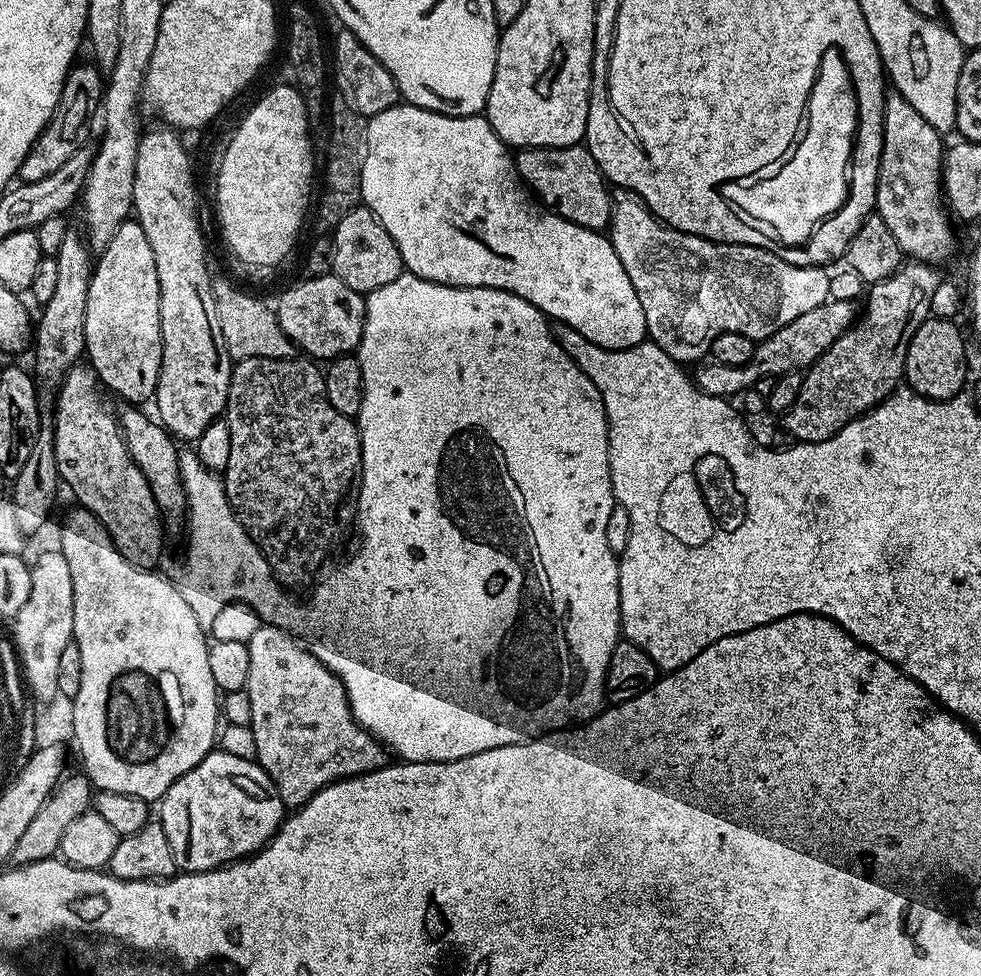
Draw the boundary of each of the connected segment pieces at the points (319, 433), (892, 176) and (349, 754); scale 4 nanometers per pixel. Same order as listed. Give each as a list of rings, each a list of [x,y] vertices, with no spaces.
[[[248,356],[245,360],[236,360],[233,363],[226,409],[226,421],[230,430],[230,460],[222,471],[226,498],[238,522],[243,526],[244,533],[262,550],[272,573],[288,590],[300,590],[296,588],[302,587],[303,584],[311,585],[317,573],[325,567],[324,559],[331,554],[336,540],[342,539],[347,534],[348,527],[350,529],[353,527],[356,518],[356,503],[360,497],[360,471],[362,470],[362,442],[357,421],[346,414],[338,414],[338,410],[330,406],[330,398],[326,398],[321,365],[308,358],[296,359],[275,360],[274,358]]]
[[[888,92],[875,215],[890,226],[890,234],[898,238],[898,246],[905,257],[933,266],[940,266],[943,260],[950,259],[956,248],[953,221],[942,195],[946,144],[940,140],[943,139],[938,129],[930,126],[930,122],[926,122],[926,118],[922,118],[922,114],[918,114],[918,110],[914,110],[914,106],[910,106],[900,92]]]
[[[340,692],[340,700],[288,700],[288,708],[284,708],[284,704],[268,704],[268,708],[264,708],[264,716],[260,716],[260,724],[249,724],[248,728],[257,764],[274,782],[285,807],[292,810],[304,805],[326,785],[349,776],[363,776],[385,767],[388,762],[384,746],[353,719],[345,692]]]

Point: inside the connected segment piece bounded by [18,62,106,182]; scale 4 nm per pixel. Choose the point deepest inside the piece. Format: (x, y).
(83, 91)

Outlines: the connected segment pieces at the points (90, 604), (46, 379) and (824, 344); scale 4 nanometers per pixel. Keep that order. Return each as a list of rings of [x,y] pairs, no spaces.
[[[79,506],[73,507],[73,512],[64,520],[64,525],[60,528],[60,544],[58,551],[66,558],[66,562],[70,569],[70,582],[74,582],[74,630],[72,631],[72,639],[78,646],[78,654],[82,654],[82,682],[78,686],[78,694],[73,698],[73,722],[74,722],[74,745],[80,751],[80,756],[84,759],[84,767],[82,772],[91,781],[93,789],[102,792],[117,792],[118,794],[130,794],[134,798],[142,798],[149,802],[159,801],[170,790],[170,786],[174,786],[174,782],[178,782],[178,778],[182,778],[182,774],[186,774],[190,770],[194,770],[194,766],[198,766],[198,762],[202,762],[208,757],[209,752],[213,751],[216,740],[216,716],[218,720],[218,689],[214,682],[214,677],[210,674],[210,658],[208,657],[209,637],[206,630],[198,622],[198,618],[194,618],[194,610],[190,610],[190,606],[186,603],[186,598],[182,598],[179,587],[175,583],[172,584],[164,576],[159,576],[159,571],[149,570],[147,568],[139,568],[130,562],[126,562],[126,558],[122,558],[122,554],[118,554],[118,550],[114,546],[114,542],[110,538],[110,534],[102,526],[102,522],[98,522],[98,518],[93,512],[88,512],[85,508]]]
[[[70,230],[66,238],[62,238],[62,246],[55,256],[58,262],[58,282],[54,285],[54,294],[50,302],[46,302],[39,309],[40,320],[34,324],[34,348],[36,344],[36,368],[34,367],[34,376],[38,381],[39,387],[43,389],[39,393],[40,398],[40,429],[38,438],[34,442],[34,450],[30,450],[30,458],[26,466],[22,466],[22,474],[18,474],[11,481],[12,497],[10,503],[14,510],[14,520],[21,532],[31,534],[36,532],[48,520],[48,515],[52,512],[52,507],[56,504],[56,491],[61,491],[62,481],[58,474],[58,462],[54,458],[54,430],[56,429],[56,417],[54,415],[54,405],[57,398],[57,389],[59,389],[63,379],[68,375],[69,370],[77,367],[81,363],[82,357],[86,352],[86,302],[88,301],[88,291],[92,281],[92,269],[94,267],[94,253],[85,237],[76,233],[76,230]]]
[[[829,298],[822,306],[814,306],[814,310],[801,314],[799,318],[794,318],[794,322],[782,326],[782,330],[778,330],[770,338],[759,341],[755,345],[752,357],[744,365],[730,366],[715,362],[705,363],[703,365],[705,368],[700,373],[695,373],[695,383],[711,396],[733,398],[732,396],[738,395],[743,388],[751,389],[758,382],[758,378],[763,376],[780,378],[783,377],[783,372],[788,372],[791,368],[807,370],[843,332],[852,327],[858,316],[857,309],[852,308],[855,307],[851,300]]]

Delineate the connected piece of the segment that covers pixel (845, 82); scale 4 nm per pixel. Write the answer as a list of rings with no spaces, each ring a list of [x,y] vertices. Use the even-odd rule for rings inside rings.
[[[824,44],[824,48],[820,48],[816,64],[812,64],[808,92],[800,96],[800,116],[796,116],[796,128],[792,128],[795,138],[786,141],[784,148],[780,148],[772,160],[764,160],[764,164],[756,164],[756,168],[748,168],[748,172],[740,172],[740,176],[724,176],[720,184],[712,184],[716,200],[732,212],[732,220],[736,220],[736,224],[744,224],[744,228],[748,228],[748,237],[761,246],[805,244],[812,237],[813,230],[833,216],[848,196],[850,161],[854,155],[858,117],[856,94],[852,91],[852,78],[844,65],[842,49],[844,44]]]

